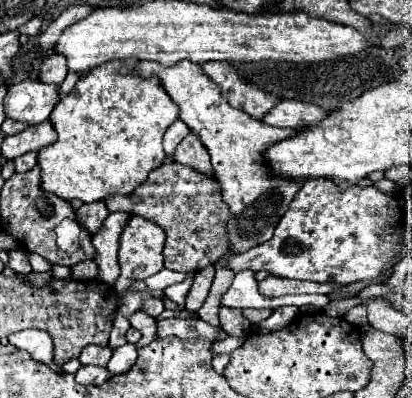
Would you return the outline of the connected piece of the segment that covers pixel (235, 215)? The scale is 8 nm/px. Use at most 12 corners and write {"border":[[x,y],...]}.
{"border":[[138,61],[212,157],[230,251],[268,241],[302,181],[262,153],[296,131],[232,109],[198,63]]}

